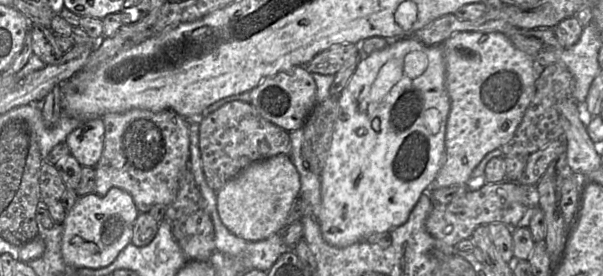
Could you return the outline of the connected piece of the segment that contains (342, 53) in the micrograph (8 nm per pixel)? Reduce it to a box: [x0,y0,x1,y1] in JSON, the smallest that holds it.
[298,44,360,75]

